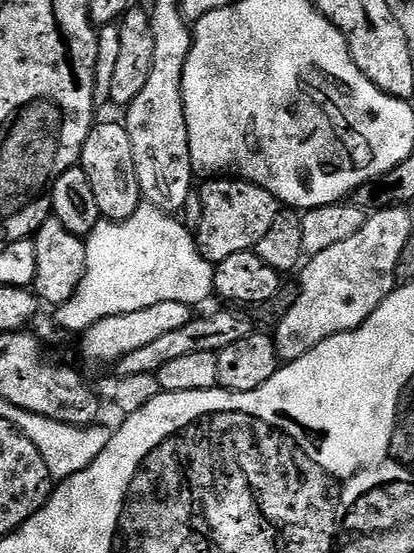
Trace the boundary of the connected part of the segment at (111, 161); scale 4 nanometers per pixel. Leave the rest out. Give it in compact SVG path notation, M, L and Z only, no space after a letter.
M95 124L82 148L80 167L88 175L88 183L92 183L96 207L105 220L123 221L137 211L143 196L138 187L136 163L132 159L132 143L128 139L125 124Z

